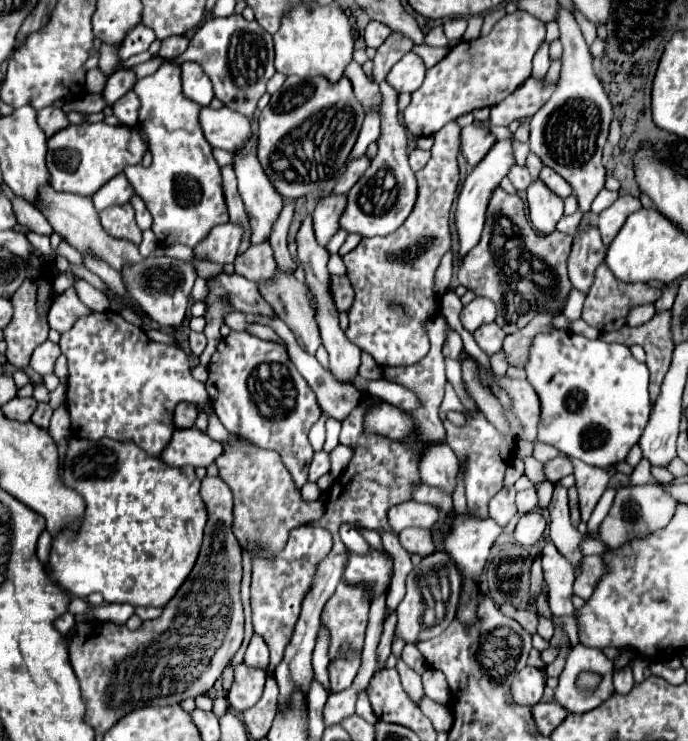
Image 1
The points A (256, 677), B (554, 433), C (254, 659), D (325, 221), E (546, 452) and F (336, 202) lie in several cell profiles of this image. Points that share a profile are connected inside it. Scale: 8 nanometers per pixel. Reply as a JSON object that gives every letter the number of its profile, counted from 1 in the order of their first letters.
{"A":1,"B":2,"C":3,"D":4,"E":5,"F":4}

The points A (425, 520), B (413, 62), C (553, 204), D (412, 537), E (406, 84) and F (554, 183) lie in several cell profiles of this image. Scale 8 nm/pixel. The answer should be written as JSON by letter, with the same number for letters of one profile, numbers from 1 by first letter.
{"A":1,"B":2,"C":3,"D":4,"E":2,"F":5}

